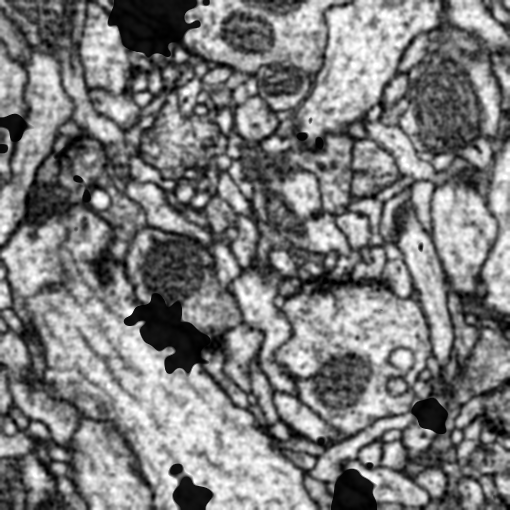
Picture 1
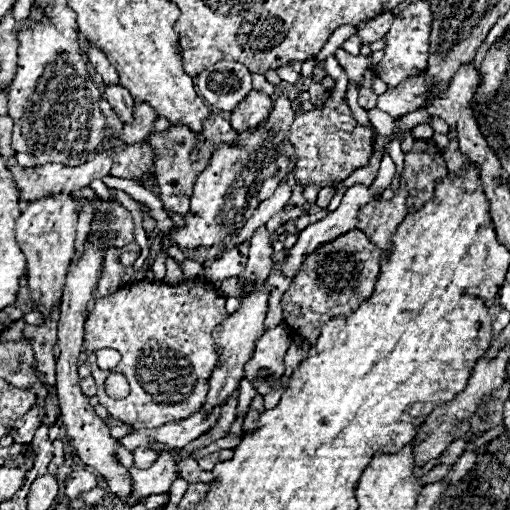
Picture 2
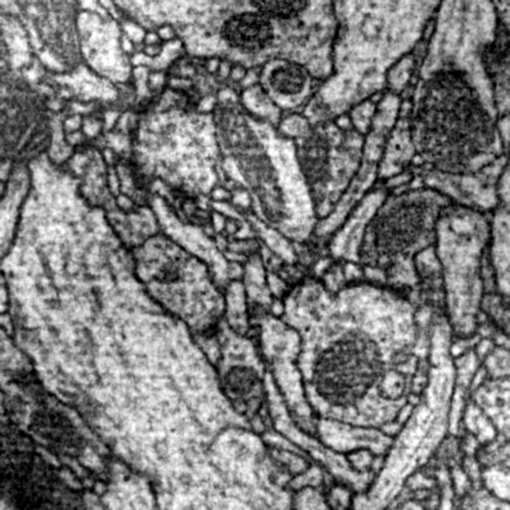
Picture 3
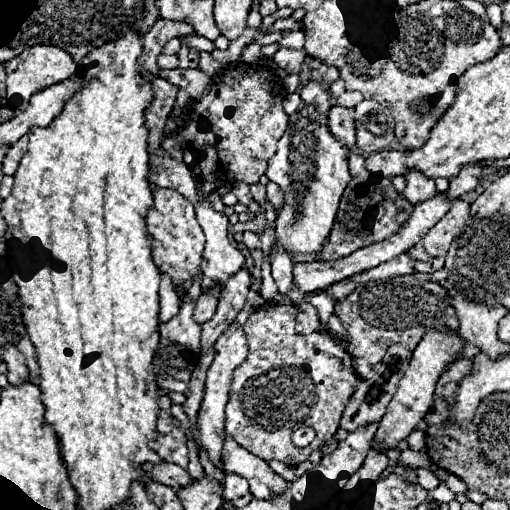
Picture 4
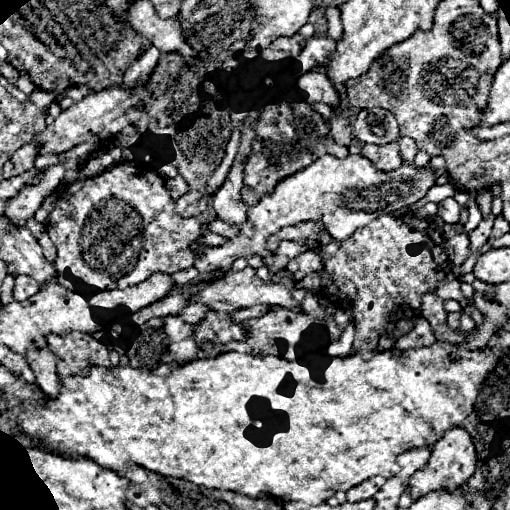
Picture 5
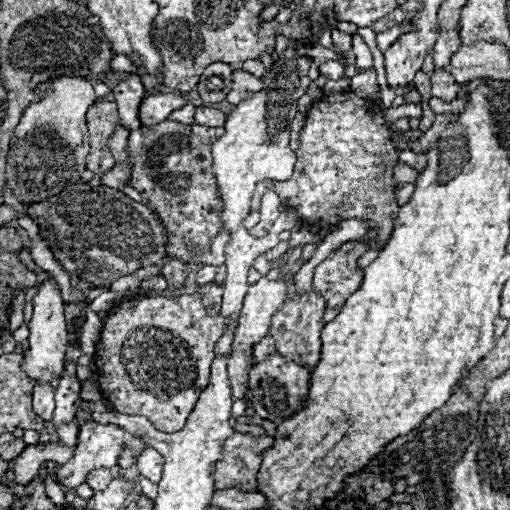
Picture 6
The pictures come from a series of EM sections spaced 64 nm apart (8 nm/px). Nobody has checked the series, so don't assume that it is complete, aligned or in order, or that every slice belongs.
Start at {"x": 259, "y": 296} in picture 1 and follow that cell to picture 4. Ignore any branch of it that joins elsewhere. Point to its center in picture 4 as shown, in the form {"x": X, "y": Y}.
{"x": 229, "y": 350}

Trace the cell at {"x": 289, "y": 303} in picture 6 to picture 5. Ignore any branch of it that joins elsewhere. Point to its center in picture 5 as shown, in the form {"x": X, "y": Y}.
{"x": 215, "y": 329}

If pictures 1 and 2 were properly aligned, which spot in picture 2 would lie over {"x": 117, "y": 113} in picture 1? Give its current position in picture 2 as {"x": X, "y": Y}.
{"x": 392, "y": 113}

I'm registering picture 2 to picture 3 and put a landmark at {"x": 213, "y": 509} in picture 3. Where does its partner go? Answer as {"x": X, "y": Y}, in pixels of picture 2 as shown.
{"x": 296, "y": 509}

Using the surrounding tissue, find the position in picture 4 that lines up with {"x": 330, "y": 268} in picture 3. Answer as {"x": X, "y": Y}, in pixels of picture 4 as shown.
{"x": 312, "y": 306}

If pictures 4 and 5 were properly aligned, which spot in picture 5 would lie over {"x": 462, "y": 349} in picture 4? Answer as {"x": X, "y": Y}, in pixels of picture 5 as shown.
{"x": 150, "y": 53}

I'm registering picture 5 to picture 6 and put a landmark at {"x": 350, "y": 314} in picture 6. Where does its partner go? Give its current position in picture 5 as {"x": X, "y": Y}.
{"x": 260, "y": 367}

